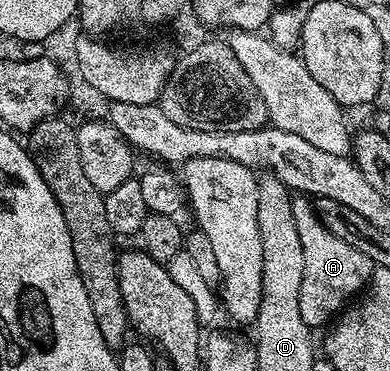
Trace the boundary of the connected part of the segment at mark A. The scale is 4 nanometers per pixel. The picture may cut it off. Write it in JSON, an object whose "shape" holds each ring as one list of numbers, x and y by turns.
{"shape":[[294,198,293,212,295,225,299,225,299,241,303,241,303,286,299,289,299,313,303,313,303,321,309,328,324,328,354,298,352,295,357,290,360,292,373,278,374,264,361,251,325,227,308,198]]}

